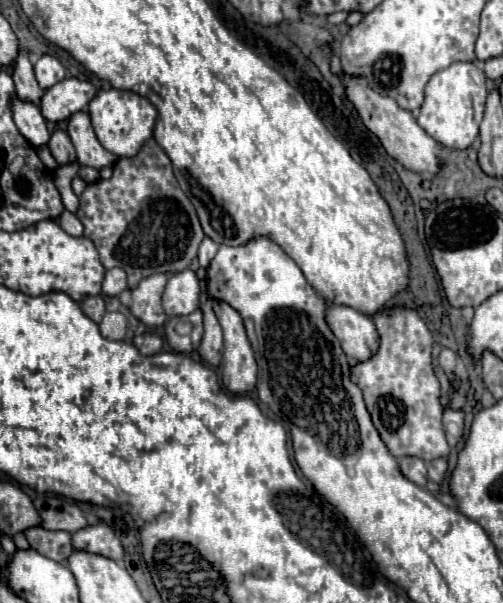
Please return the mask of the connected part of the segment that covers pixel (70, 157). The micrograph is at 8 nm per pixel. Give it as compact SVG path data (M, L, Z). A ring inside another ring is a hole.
M56 130L48 140L48 148L58 164L74 164L76 162L76 152L74 152L74 146L66 132Z

